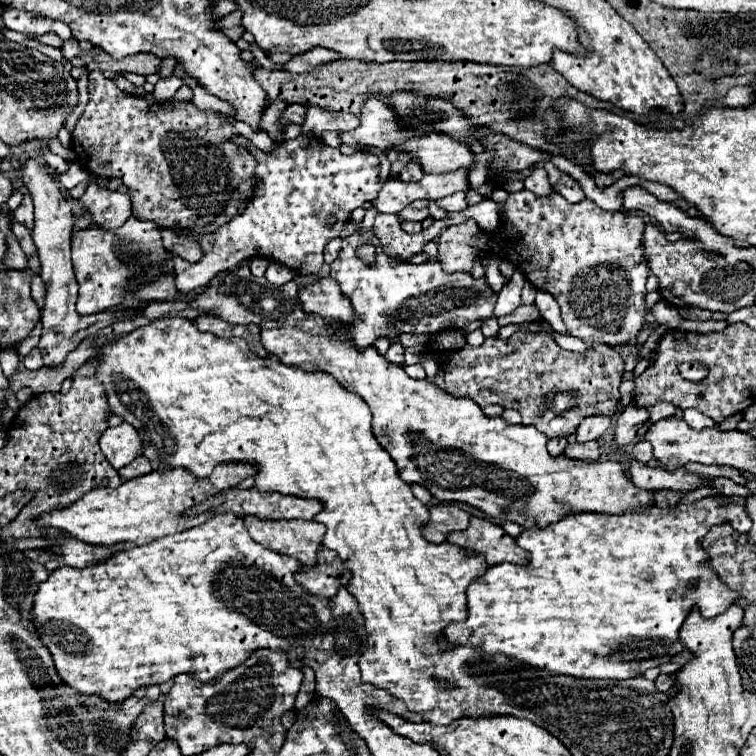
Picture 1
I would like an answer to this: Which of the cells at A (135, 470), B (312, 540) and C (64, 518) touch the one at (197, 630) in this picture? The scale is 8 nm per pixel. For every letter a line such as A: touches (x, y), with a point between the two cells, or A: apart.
A: apart
B: touches (266, 546)
C: touches (170, 534)

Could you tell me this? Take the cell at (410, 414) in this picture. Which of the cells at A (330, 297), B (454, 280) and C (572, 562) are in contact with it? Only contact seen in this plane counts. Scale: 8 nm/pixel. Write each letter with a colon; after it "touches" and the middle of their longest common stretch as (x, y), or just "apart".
A: touches (301, 304)
B: touches (351, 338)
C: touches (587, 511)

